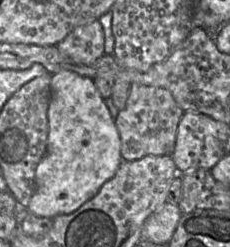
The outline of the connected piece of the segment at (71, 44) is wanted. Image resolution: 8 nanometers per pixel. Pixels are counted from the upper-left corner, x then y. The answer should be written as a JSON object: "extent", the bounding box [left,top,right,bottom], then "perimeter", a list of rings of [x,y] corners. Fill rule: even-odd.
{"extent":[56,21,105,64],"perimeter":[[[100,21],[75,27],[56,47],[77,64],[93,64],[105,54],[104,32]]]}

